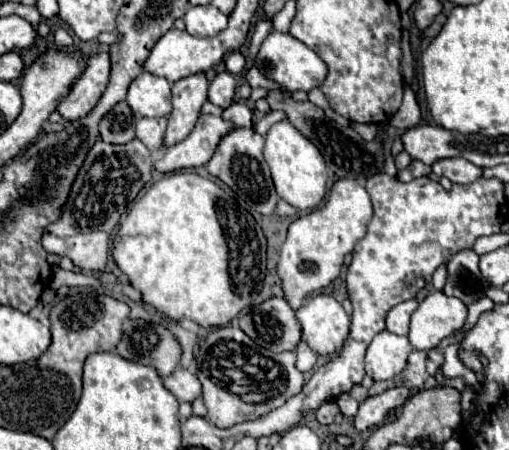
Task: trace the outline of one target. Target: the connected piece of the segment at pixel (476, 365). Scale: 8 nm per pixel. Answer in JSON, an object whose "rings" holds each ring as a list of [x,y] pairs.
{"rings":[[[459,351],[457,357],[459,357],[459,361],[461,361],[463,365],[467,365],[469,369],[473,369],[473,371],[477,373],[479,383],[483,385],[483,381],[485,381],[485,373],[483,373],[483,369],[481,369],[483,365],[481,365],[481,361],[475,357],[475,353],[471,353],[471,351]]]}

